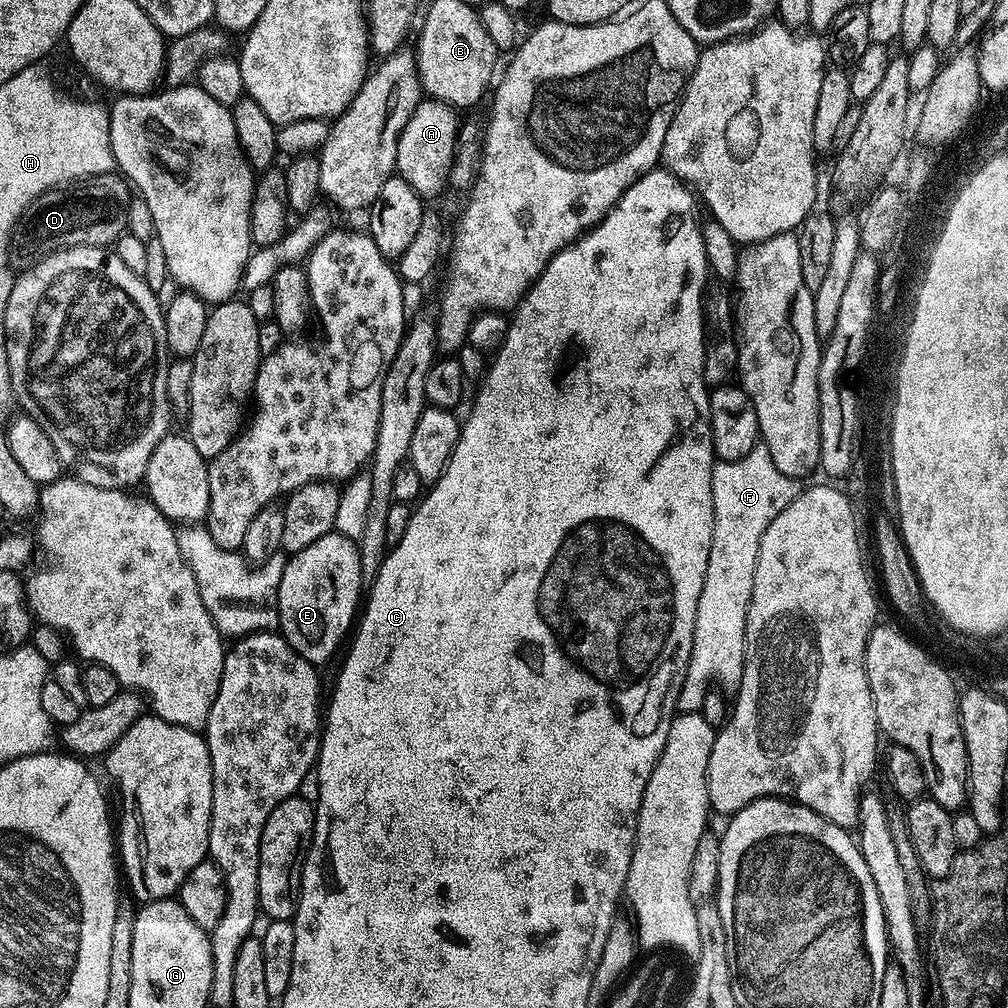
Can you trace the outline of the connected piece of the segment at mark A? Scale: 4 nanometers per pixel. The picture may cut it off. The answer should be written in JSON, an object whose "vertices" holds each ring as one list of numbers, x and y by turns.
{"vertices":[[431,98,421,99,419,106,410,114,410,122,402,130,398,138,398,154,396,155,396,172,411,186,422,198,436,196,450,184,452,175,452,159,456,157,456,146,458,143,458,123,456,124,457,109,450,104,443,104,441,100]]}

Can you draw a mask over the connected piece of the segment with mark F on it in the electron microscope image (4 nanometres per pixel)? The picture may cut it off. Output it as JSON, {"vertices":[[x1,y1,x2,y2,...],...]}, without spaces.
{"vertices":[[757,442,750,454,737,460,717,459,712,466,714,534,702,594,698,598,692,653,686,678,676,703,677,713,699,712,714,680,722,680,729,693,740,690,744,673,744,631,750,594,754,590,754,570,758,566,758,546,766,526,794,502,797,481,782,474,770,458,770,450]]}

